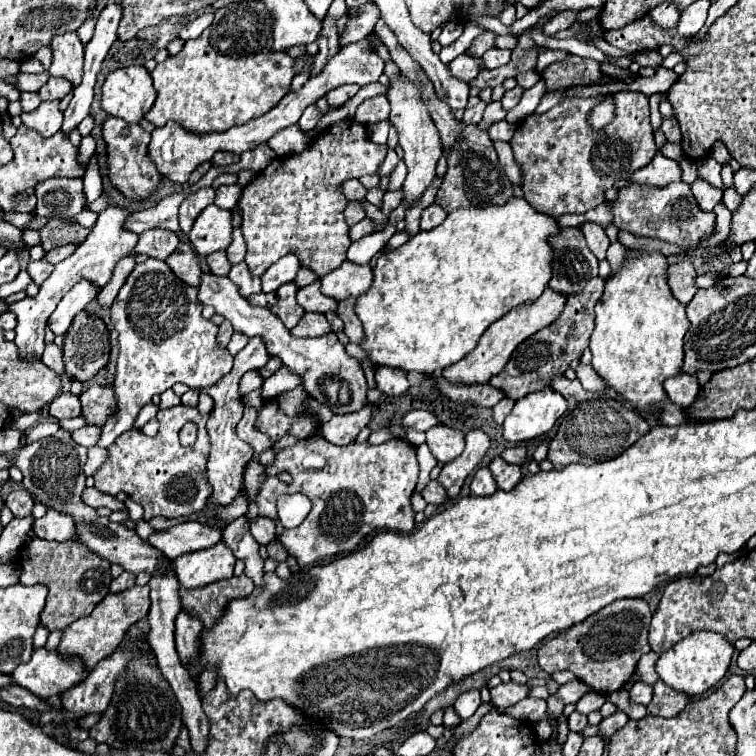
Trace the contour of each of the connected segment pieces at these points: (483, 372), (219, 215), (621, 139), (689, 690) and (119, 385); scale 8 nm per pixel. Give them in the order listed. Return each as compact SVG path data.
M546 287L544 293L536 301L522 305L522 307L516 307L514 311L508 311L502 319L494 321L480 337L476 349L470 351L466 357L462 357L458 363L446 367L442 375L452 383L488 383L490 377L494 377L494 375L498 375L498 371L502 371L502 367L508 363L512 351L524 339L528 339L530 335L534 335L536 331L548 327L550 323L554 323L558 319L558 315L562 313L562 309L566 305L566 299L568 299L568 295L552 291L550 287Z
M208 205L196 219L190 235L192 247L206 257L214 251L224 251L232 241L232 215L226 209Z
M618 91L612 95L614 101L614 119L600 131L594 131L588 122L588 114L592 108L602 101L602 96L597 98L564 97L556 107L538 115L528 115L516 129L510 145L514 149L514 157L524 171L522 191L526 201L540 213L558 217L566 213L586 213L596 205L604 203L604 191L610 189L616 181L628 179L634 171L646 167L650 159L656 155L658 147L654 143L652 125L650 125L650 111L648 111L648 97L638 91Z
M696 631L682 639L678 645L674 645L670 651L664 651L656 663L658 677L670 685L676 691L682 691L686 695L700 695L708 689L712 689L728 671L732 661L734 647L726 641L724 635L714 631Z
M146 259L144 263L136 265L134 271L128 275L126 283L118 291L118 297L114 299L112 305L112 323L116 331L120 333L120 357L118 357L118 373L112 381L114 393L116 393L116 403L118 411L116 415L104 425L102 437L98 439L98 447L108 447L116 441L118 435L124 431L132 429L132 423L140 409L152 401L152 397L158 393L164 393L170 389L174 383L184 383L190 389L206 389L214 385L226 371L231 371L233 367L233 356L228 353L228 349L220 347L216 341L218 335L218 325L202 317L202 303L196 297L194 287L186 287L164 261L158 259Z

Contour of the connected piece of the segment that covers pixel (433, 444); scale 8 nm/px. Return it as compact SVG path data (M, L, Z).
M438 425L426 431L426 443L432 455L440 465L456 459L464 447L464 433L458 429L450 429L446 425Z

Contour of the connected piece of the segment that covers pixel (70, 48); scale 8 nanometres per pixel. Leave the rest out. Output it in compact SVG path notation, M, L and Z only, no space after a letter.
M76 33L58 35L52 47L52 67L48 69L52 77L62 77L76 87L82 81L82 65L84 65L84 45Z

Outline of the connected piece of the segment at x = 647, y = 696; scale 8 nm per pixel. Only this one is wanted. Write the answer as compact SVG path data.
M636 681L634 687L630 689L630 701L648 705L652 701L652 685L648 685L644 681Z

